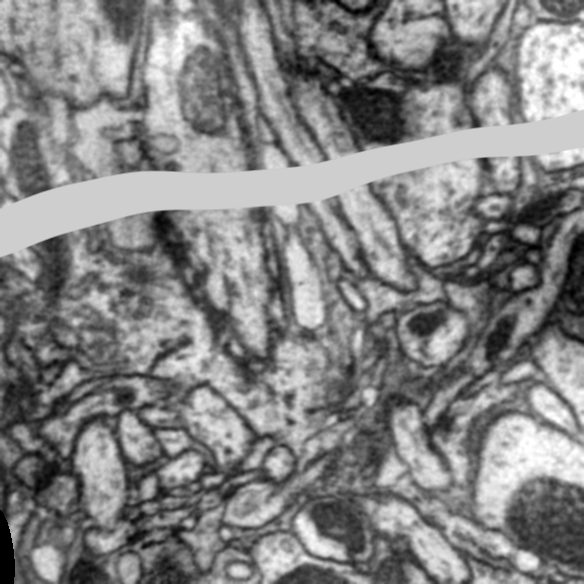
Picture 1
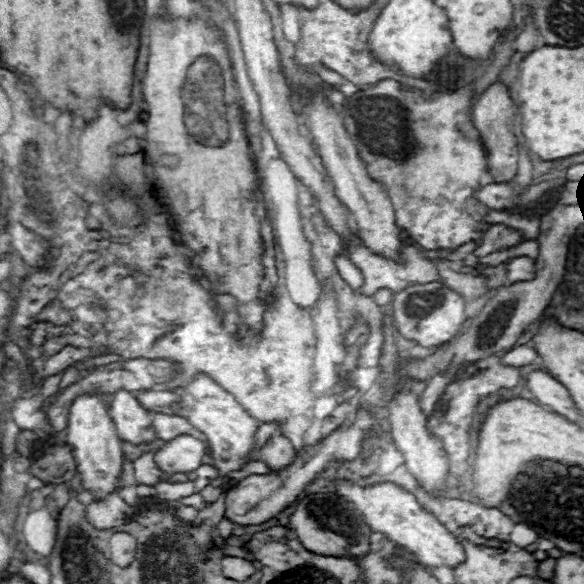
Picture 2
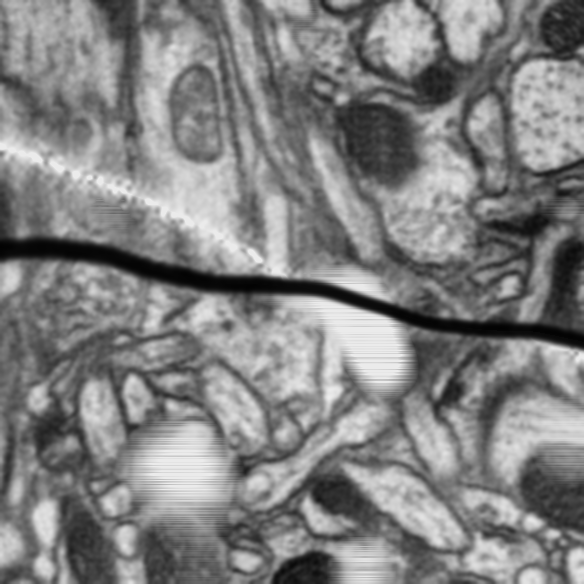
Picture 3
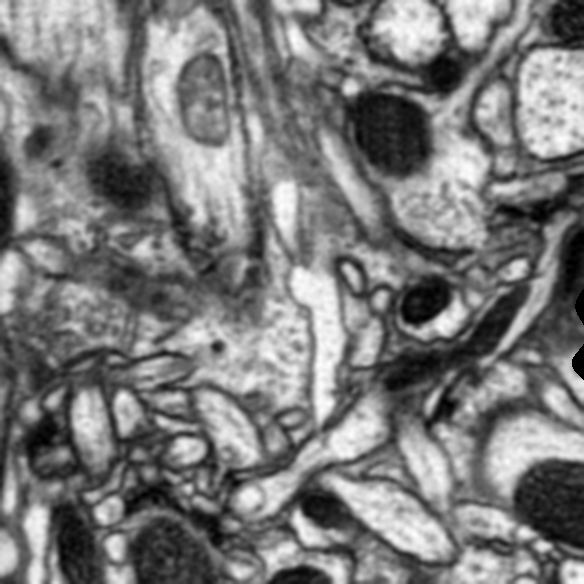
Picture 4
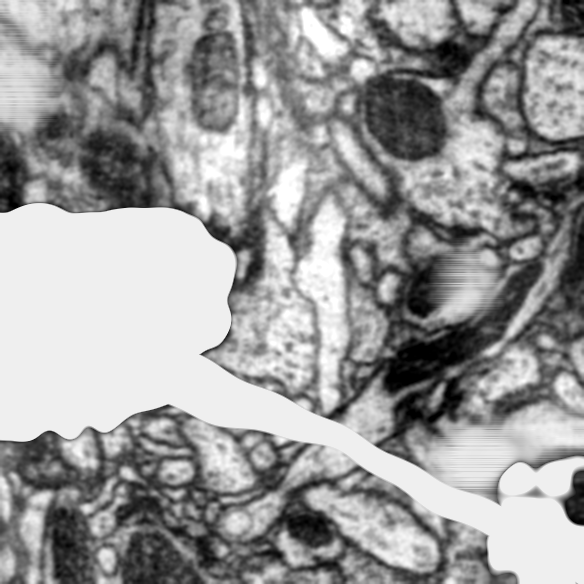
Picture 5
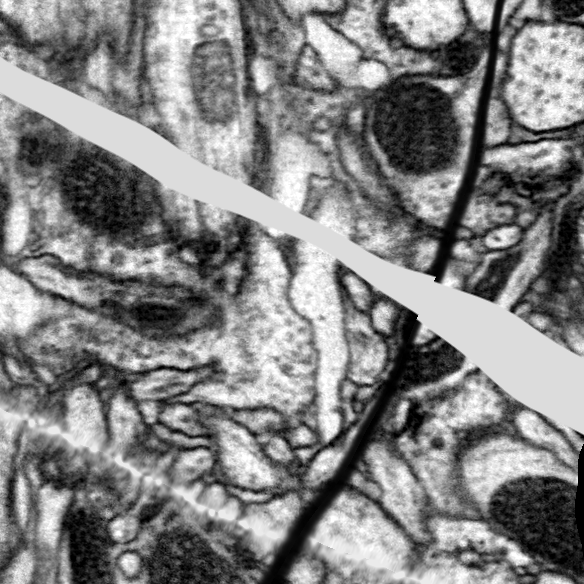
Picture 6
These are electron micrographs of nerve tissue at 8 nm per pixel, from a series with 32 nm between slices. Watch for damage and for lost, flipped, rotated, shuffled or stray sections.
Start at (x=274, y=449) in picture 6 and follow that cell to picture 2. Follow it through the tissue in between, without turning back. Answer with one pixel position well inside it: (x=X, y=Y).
(x=278, y=453)

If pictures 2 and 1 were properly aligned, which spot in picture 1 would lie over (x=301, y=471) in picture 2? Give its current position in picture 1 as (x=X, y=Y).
(x=302, y=476)

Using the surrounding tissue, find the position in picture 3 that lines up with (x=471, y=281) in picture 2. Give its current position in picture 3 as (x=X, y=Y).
(x=462, y=298)

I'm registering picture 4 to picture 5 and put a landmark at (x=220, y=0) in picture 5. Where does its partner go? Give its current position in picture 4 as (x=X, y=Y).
(x=207, y=23)

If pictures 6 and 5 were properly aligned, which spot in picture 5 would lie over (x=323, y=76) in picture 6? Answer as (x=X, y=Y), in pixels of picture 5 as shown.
(x=318, y=71)

